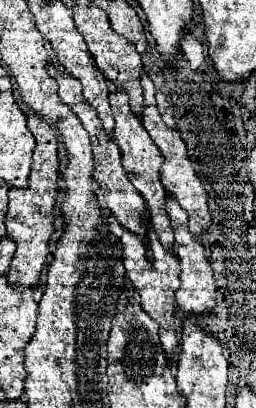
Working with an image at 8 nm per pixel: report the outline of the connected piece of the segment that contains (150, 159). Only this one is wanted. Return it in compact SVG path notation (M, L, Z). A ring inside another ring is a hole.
M109 85L109 103L111 103L111 109L113 109L113 117L115 117L113 141L121 149L123 169L125 169L129 181L135 185L135 189L143 195L145 205L147 205L149 215L151 215L151 225L155 225L155 231L157 231L159 239L169 241L169 239L173 239L173 229L169 227L171 223L169 223L167 211L165 211L165 199L167 199L165 187L161 185L161 179L159 179L159 169L161 169L161 163L163 163L163 155L161 155L159 147L151 141L151 137L145 131L141 119L137 119L137 115L129 109L129 99L127 99L127 95L121 87Z

